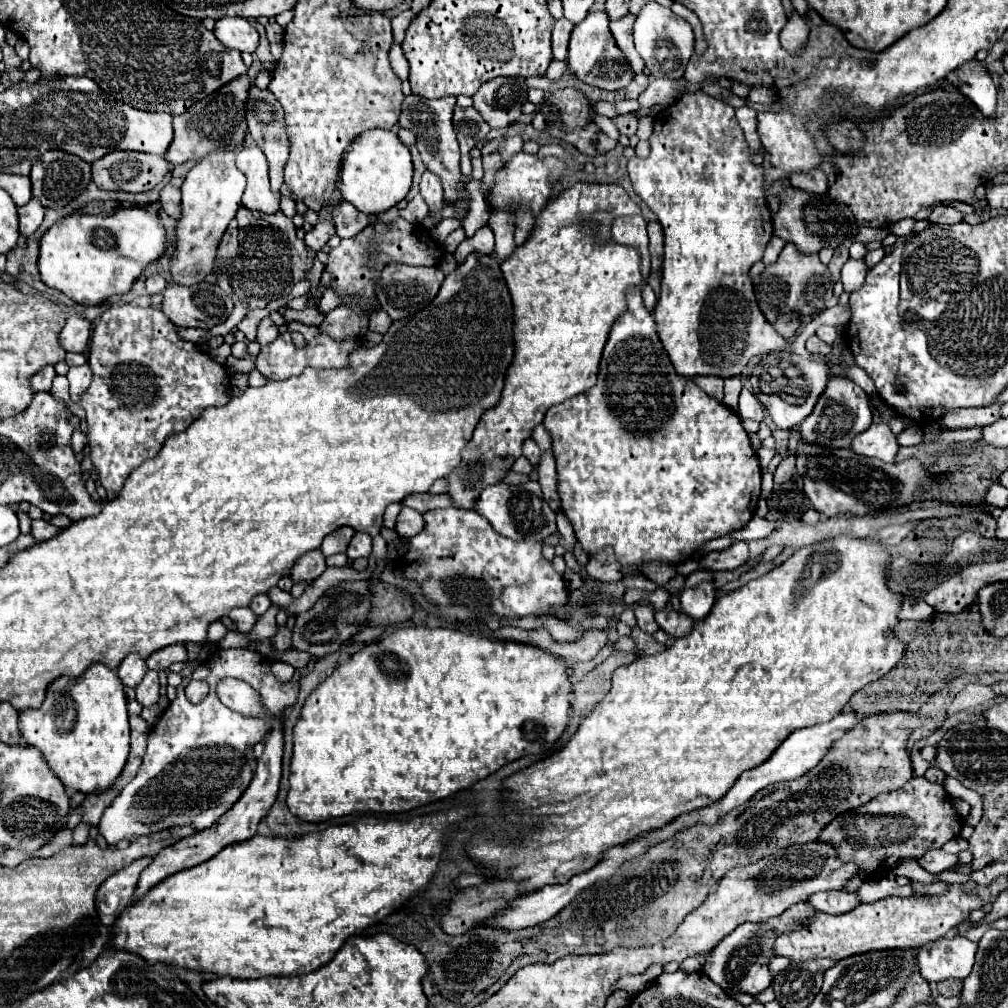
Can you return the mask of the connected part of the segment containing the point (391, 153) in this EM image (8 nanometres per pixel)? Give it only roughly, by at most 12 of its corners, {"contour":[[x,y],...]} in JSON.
{"contour":[[393,131],[347,147],[337,185],[379,215],[407,197],[413,163]]}

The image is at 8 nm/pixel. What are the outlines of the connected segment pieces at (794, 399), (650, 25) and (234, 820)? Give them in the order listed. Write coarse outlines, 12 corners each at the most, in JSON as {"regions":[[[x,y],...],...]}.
{"regions":[[[791,351],[761,355],[755,397],[779,429],[815,407],[829,363]],[[651,1],[633,37],[653,77],[681,79],[693,29]],[[281,721],[265,739],[247,793],[211,829],[163,849],[135,897],[247,841],[277,799]]]}

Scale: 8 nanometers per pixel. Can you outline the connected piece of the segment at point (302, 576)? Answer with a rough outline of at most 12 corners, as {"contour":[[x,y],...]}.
{"contour":[[319,549],[295,561],[289,577],[315,581],[325,571]]}

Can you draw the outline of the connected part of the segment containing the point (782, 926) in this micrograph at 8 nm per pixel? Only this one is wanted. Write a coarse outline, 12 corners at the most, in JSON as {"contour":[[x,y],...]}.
{"contour":[[791,905],[779,917],[739,925],[703,967],[719,987],[749,995],[773,979],[779,933],[817,911]]}

